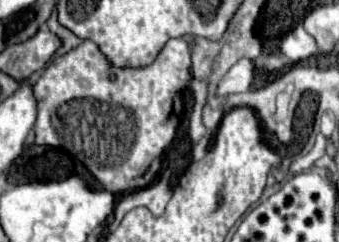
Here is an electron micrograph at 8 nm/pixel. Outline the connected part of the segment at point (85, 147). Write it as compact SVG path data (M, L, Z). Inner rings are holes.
M169 39L167 45L163 47L163 51L159 53L159 57L155 59L153 65L149 67L143 67L143 69L113 69L111 63L103 57L103 53L97 49L97 45L93 41L83 41L79 47L71 49L69 53L57 57L57 61L53 61L43 77L37 81L37 85L33 87L35 89L35 97L37 97L37 103L39 103L39 115L37 115L37 123L35 123L35 143L37 145L49 145L49 147L57 147L57 139L59 139L59 147L65 145L65 149L69 153L79 153L79 159L81 163L87 167L87 171L101 183L103 189L107 189L109 193L129 193L129 191L135 191L135 189L141 189L147 187L151 181L153 181L153 175L151 173L153 169L159 169L161 167L161 155L163 151L169 147L169 143L173 141L175 137L175 131L179 127L179 121L181 121L181 113L183 113L183 89L191 83L191 53L189 53L189 45L185 39ZM117 73L117 79L111 81L109 75Z

